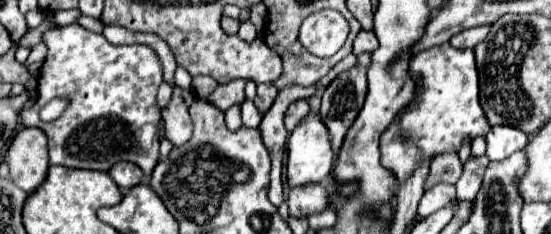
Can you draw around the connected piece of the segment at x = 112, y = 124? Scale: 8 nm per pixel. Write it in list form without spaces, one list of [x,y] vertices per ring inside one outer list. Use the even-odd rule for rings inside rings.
[[[78,23],[48,29],[44,35],[44,43],[48,45],[48,55],[38,75],[38,101],[30,109],[24,109],[20,117],[26,127],[38,127],[46,133],[50,165],[110,171],[110,167],[118,161],[130,161],[136,163],[148,179],[158,159],[160,109],[156,105],[156,93],[162,83],[162,63],[154,49],[150,49],[148,45],[112,45],[106,41],[104,35],[92,33]],[[56,97],[66,99],[68,107],[56,121],[40,121],[38,111]]]

